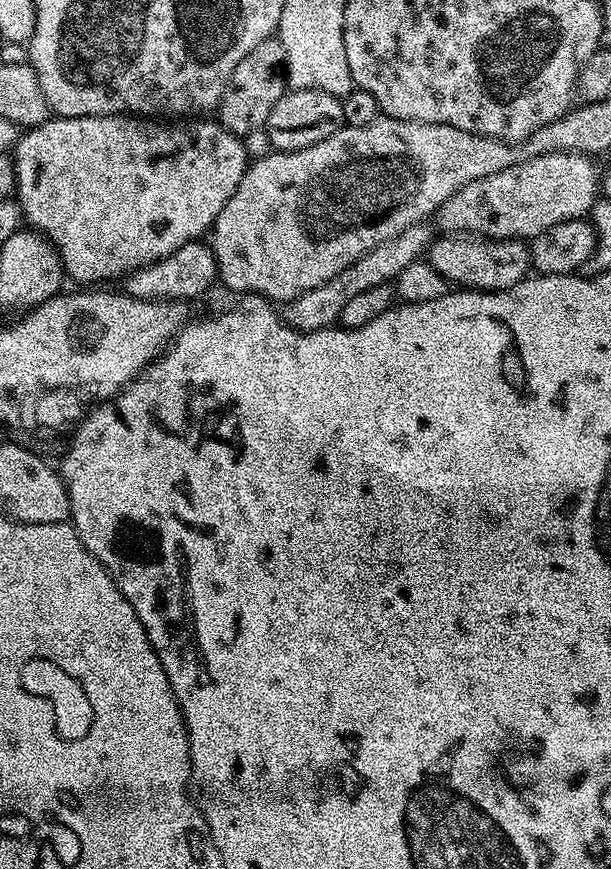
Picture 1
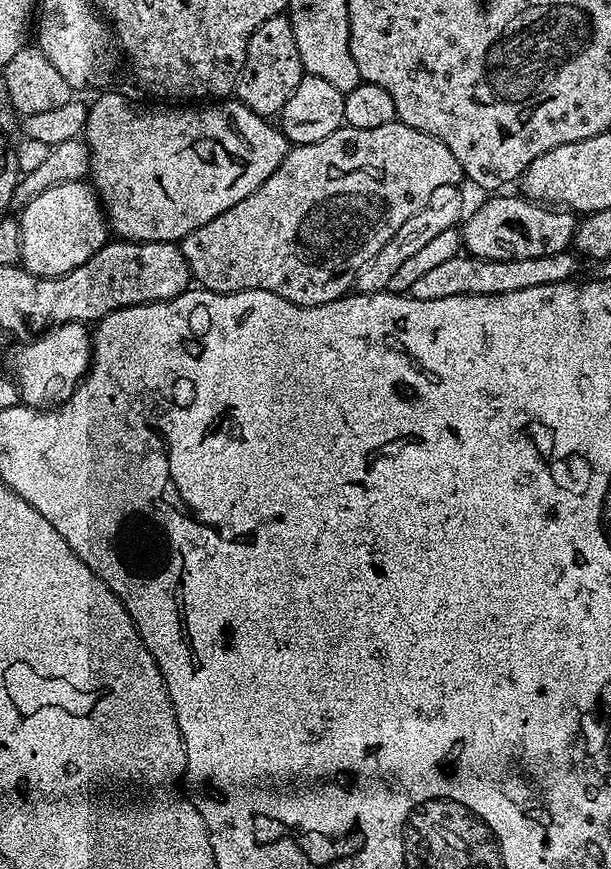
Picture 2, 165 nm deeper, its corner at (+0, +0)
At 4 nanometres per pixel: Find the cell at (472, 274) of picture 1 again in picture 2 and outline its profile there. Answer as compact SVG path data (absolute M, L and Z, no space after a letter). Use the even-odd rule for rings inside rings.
M492 194L485 204L469 211L459 225L460 243L470 256L494 262L510 262L522 258L542 258L567 252L576 238L577 213L545 206L523 195Z

